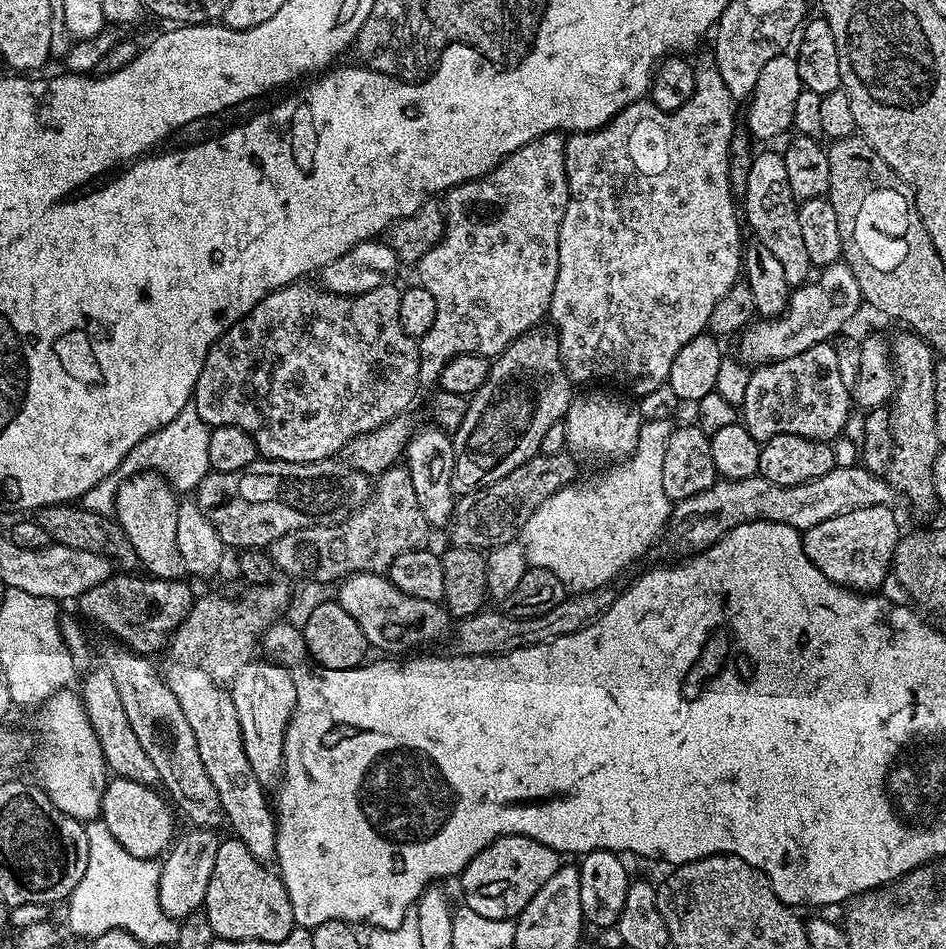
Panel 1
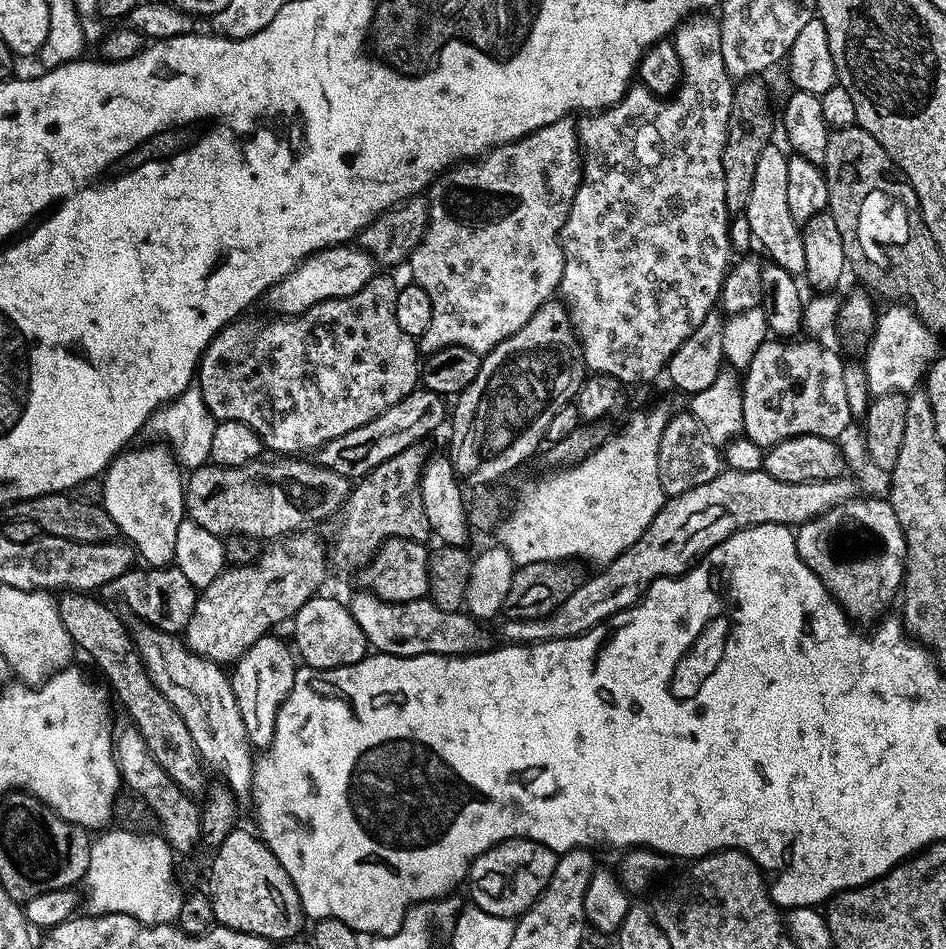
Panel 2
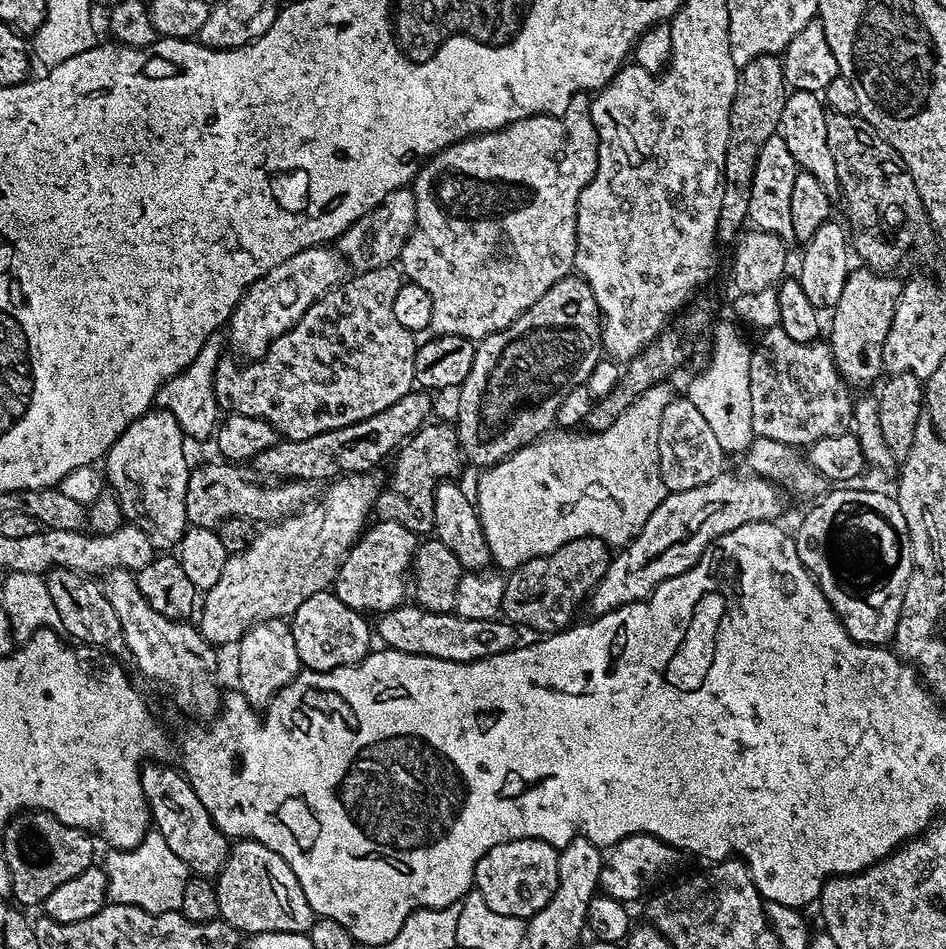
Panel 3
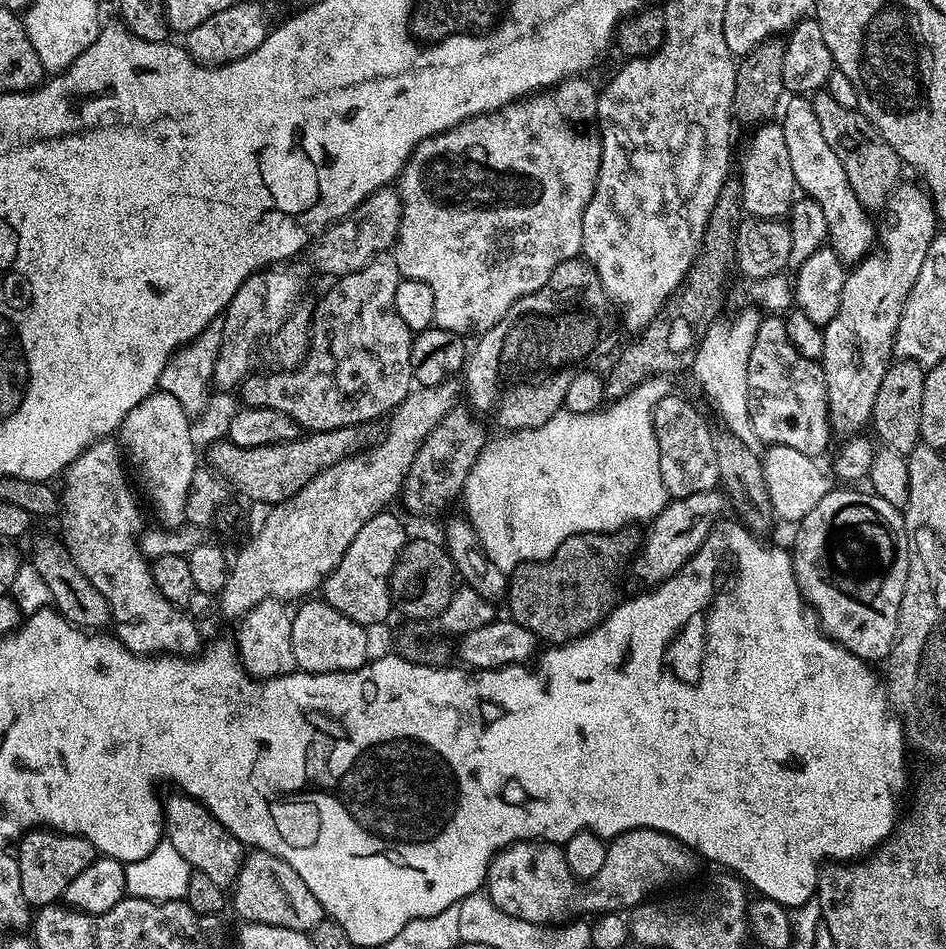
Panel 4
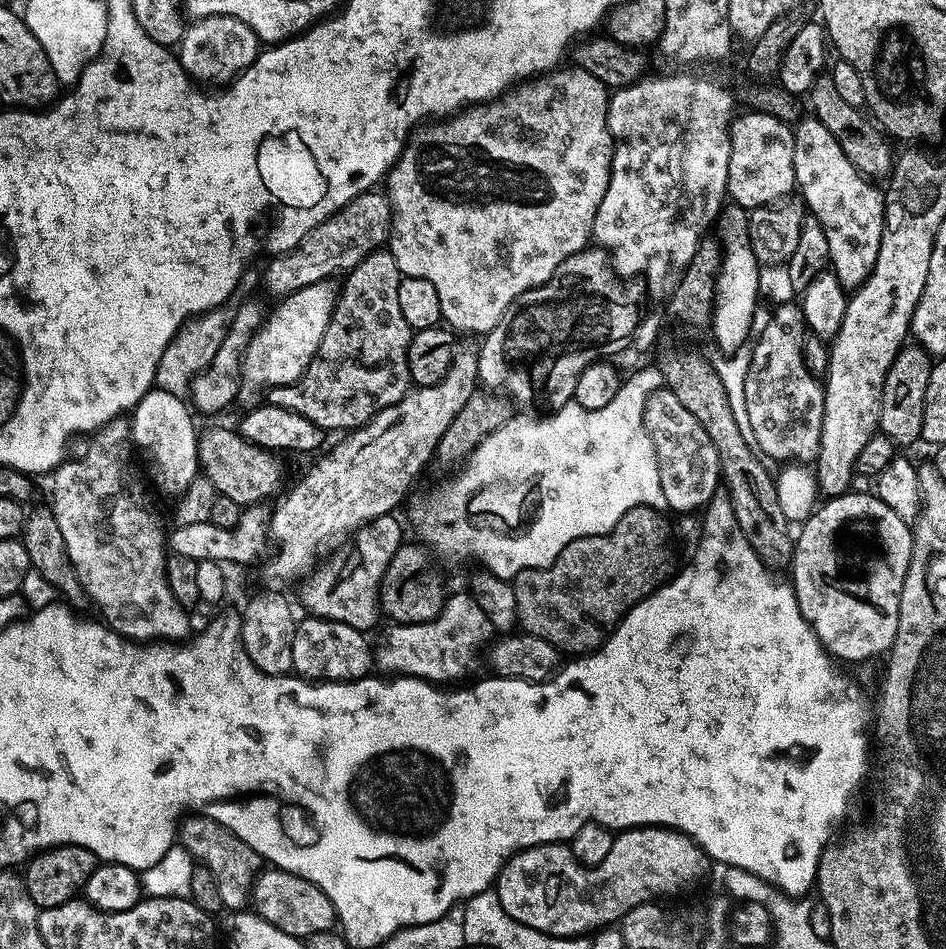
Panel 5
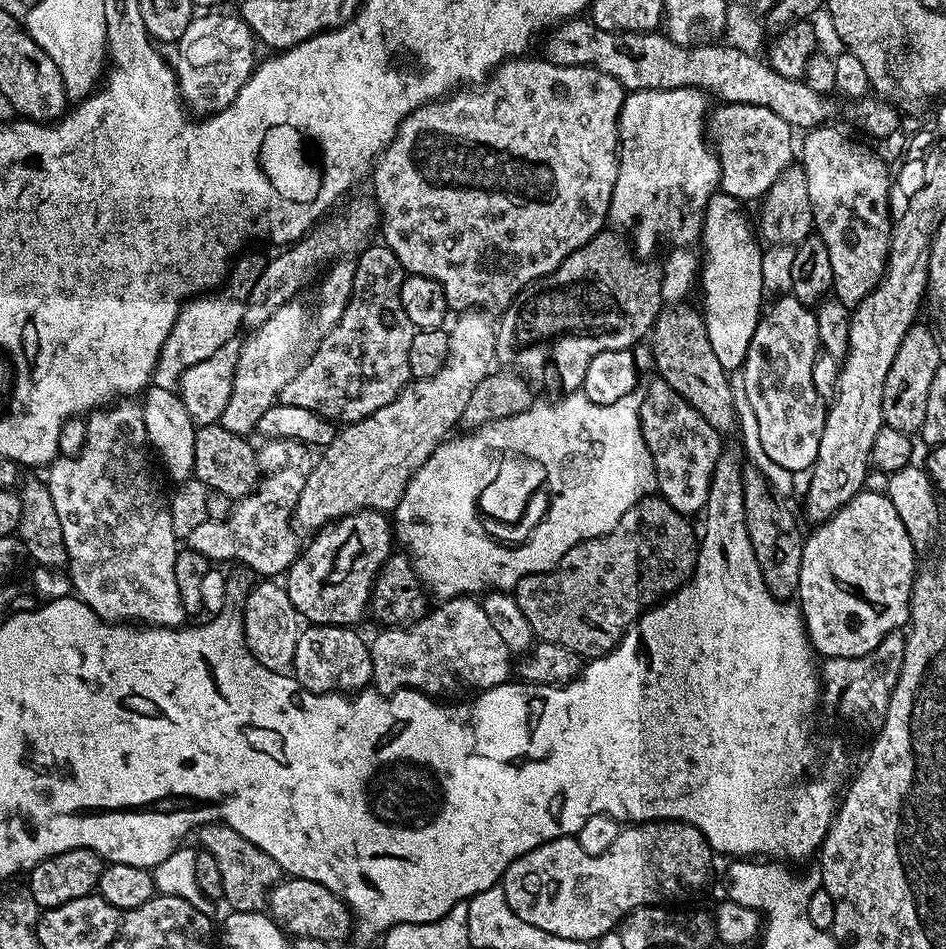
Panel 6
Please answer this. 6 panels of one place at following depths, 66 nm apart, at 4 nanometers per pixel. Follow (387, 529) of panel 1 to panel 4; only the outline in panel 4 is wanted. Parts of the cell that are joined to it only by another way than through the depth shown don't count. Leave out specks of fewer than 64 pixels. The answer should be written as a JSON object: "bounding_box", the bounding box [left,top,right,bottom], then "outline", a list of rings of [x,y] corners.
{"bounding_box":[402,410,489,516],"outline":[[[453,410],[446,413],[442,422],[424,440],[410,466],[408,477],[404,479],[402,501],[406,511],[424,516],[427,512],[438,511],[447,500],[455,496],[457,499],[463,493],[464,483],[472,472],[474,462],[489,443],[483,426],[471,411]]]}

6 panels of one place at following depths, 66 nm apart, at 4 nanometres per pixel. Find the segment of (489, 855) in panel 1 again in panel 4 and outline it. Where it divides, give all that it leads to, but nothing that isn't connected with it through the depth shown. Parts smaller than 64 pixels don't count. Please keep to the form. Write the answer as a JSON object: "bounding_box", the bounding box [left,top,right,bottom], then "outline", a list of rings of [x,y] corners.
{"bounding_box":[486,840,577,925],"outline":[[[526,840],[496,853],[488,868],[486,891],[498,910],[526,922],[547,925],[548,920],[558,919],[575,902],[576,884],[577,877],[566,862],[563,847]]]}

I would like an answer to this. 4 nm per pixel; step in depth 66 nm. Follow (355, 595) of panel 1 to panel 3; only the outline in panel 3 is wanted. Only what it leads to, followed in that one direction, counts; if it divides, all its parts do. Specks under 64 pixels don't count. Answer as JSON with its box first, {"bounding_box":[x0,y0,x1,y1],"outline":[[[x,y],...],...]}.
{"bounding_box":[378,606,517,664],"outline":[[[401,606],[383,613],[379,617],[380,632],[378,628],[378,636],[384,639],[383,643],[387,647],[398,650],[399,652],[409,652],[415,656],[433,656],[434,658],[442,658],[450,662],[462,662],[469,664],[475,660],[485,660],[496,654],[509,652],[510,649],[517,647],[516,632],[517,625],[508,623],[503,618],[494,620],[471,620],[470,618],[462,618],[452,612],[428,612],[425,608],[419,606]]]}

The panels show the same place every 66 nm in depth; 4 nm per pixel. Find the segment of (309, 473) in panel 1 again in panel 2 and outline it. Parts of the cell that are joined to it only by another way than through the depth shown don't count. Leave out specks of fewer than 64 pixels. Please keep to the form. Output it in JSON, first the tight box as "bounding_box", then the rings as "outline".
{"bounding_box":[184,458,350,542],"outline":[[[276,458],[273,464],[250,462],[241,468],[222,468],[211,462],[187,473],[184,485],[184,500],[187,519],[198,522],[210,534],[218,537],[246,534],[261,542],[272,542],[275,536],[296,532],[307,524],[328,520],[347,505],[350,480],[334,470],[323,468],[317,462],[307,464],[304,458]]]}

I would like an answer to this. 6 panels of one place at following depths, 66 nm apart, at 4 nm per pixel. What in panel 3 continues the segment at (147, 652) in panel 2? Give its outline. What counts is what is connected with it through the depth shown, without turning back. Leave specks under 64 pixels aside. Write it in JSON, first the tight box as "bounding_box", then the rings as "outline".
{"bounding_box":[102,572,222,722],"outline":[[[131,572],[107,573],[102,580],[102,589],[118,614],[127,655],[140,667],[141,674],[165,684],[182,711],[203,722],[211,721],[222,707],[222,688],[212,677],[217,649],[208,643],[199,627],[192,622],[171,620],[158,614],[158,610],[154,610],[138,590],[136,577]]]}

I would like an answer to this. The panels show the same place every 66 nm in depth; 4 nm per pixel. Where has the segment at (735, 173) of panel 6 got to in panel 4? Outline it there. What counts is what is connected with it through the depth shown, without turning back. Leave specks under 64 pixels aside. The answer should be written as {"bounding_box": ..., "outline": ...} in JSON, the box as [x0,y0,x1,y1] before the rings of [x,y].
{"bounding_box":[738,122,797,220],"outline":[[[765,122],[755,129],[756,132],[748,140],[744,148],[744,157],[740,160],[740,173],[738,179],[742,186],[744,211],[749,217],[758,220],[778,220],[787,217],[794,197],[797,195],[794,169],[790,167],[790,154],[786,151],[786,134],[783,127],[776,122]]]}

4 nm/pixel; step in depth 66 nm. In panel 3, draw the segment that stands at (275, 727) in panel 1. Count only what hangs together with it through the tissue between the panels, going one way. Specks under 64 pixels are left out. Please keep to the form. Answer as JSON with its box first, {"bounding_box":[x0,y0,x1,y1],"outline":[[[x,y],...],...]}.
{"bounding_box":[236,619,302,706],"outline":[[[287,619],[259,620],[258,623],[238,641],[238,649],[239,648],[240,653],[236,656],[236,672],[240,675],[238,690],[248,699],[249,704],[253,706],[266,706],[269,704],[302,670],[302,665],[298,658],[298,646],[294,646],[292,625]]]}

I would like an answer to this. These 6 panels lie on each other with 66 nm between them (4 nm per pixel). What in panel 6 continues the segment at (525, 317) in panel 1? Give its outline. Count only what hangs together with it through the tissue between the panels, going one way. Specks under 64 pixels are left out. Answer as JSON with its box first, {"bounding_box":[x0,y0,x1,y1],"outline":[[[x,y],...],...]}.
{"bounding_box":[370,58,626,310],"outline":[[[509,58],[496,67],[495,72],[491,73],[479,86],[469,87],[467,90],[457,90],[441,99],[423,104],[418,110],[414,110],[404,119],[402,126],[396,129],[396,136],[392,143],[388,145],[385,152],[380,153],[379,160],[374,165],[374,171],[371,173],[370,181],[376,187],[374,199],[377,206],[380,207],[380,222],[382,225],[382,240],[387,244],[391,252],[398,258],[398,262],[404,267],[405,273],[413,276],[425,276],[434,278],[442,286],[446,294],[446,302],[449,309],[452,310],[489,310],[488,308],[497,308],[503,310],[512,303],[512,300],[521,290],[528,287],[534,280],[542,280],[549,276],[551,272],[560,265],[574,250],[578,250],[590,238],[594,238],[596,233],[605,227],[608,218],[608,207],[610,198],[614,194],[614,182],[618,178],[618,162],[620,161],[620,135],[618,134],[618,122],[620,121],[620,111],[624,105],[626,89],[619,84],[610,74],[604,74],[597,68],[584,68],[582,66],[558,66],[552,64],[543,58],[537,60],[528,60],[529,58]]]}

